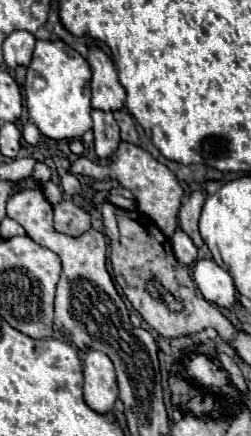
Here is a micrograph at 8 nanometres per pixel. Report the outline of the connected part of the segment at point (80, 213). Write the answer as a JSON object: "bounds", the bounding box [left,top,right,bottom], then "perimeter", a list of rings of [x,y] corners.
{"bounds":[53,199,91,237],"perimeter":[[[63,199],[53,207],[53,211],[55,211],[55,229],[61,233],[69,233],[77,237],[91,227],[90,216],[71,201]]]}

